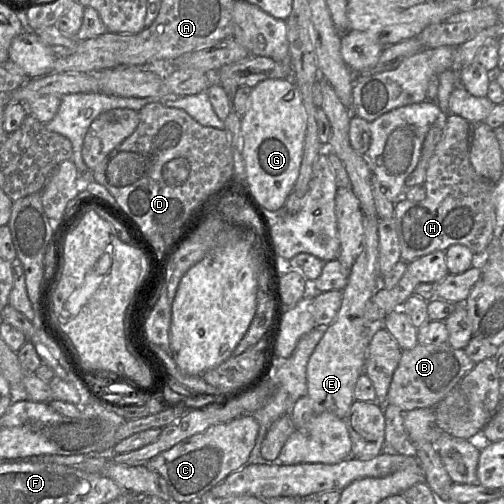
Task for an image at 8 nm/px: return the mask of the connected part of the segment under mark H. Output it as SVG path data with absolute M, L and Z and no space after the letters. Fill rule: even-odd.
M448 114L442 138L429 160L423 183L426 198L419 202L400 198L395 203L401 260L407 264L435 251L446 252L453 245L466 246L477 257L486 254L496 221L496 183L479 176L471 165L471 130L472 123L459 115Z

